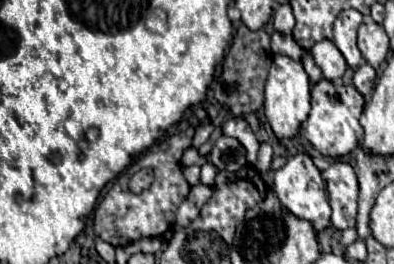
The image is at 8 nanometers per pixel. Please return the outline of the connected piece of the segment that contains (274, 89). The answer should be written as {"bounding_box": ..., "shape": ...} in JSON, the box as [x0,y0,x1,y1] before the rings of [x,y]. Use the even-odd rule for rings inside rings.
{"bounding_box":[264,54,311,138],"shape":[[[283,54],[273,56],[273,64],[269,68],[264,88],[264,114],[277,138],[295,136],[299,124],[307,118],[307,114],[309,114],[309,86],[311,86],[309,76],[305,74],[301,62],[289,58],[289,56],[283,56]]]}

